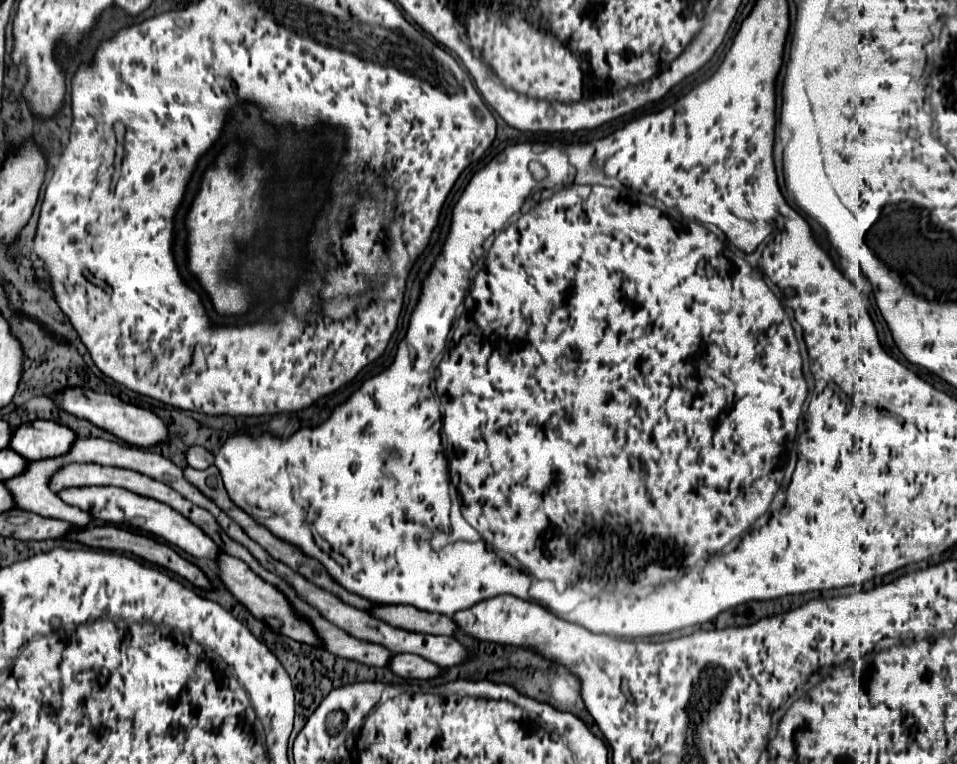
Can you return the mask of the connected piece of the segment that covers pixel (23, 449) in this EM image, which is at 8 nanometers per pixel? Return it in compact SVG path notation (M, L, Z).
M35 420L13 432L11 448L27 460L45 460L67 454L75 440L77 434L71 428L55 420Z

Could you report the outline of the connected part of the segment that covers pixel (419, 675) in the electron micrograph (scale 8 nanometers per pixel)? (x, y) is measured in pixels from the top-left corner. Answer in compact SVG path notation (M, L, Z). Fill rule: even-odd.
M397 654L395 658L391 658L389 668L397 676L411 680L431 680L443 672L443 668L439 668L437 664L415 654Z

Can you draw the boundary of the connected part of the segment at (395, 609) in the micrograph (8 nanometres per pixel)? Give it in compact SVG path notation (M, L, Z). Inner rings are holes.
M379 606L371 614L379 616L381 620L387 620L389 624L395 624L395 628L423 632L423 634L453 636L459 630L451 616L437 612L423 612L411 606Z

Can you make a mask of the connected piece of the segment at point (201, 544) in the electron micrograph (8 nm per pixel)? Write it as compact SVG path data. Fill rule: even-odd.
M69 488L67 492L59 492L59 498L71 506L77 506L89 512L93 518L99 518L99 520L105 520L117 526L129 526L139 532L155 534L163 538L165 542L179 546L181 550L185 550L187 554L195 558L209 558L213 562L219 560L221 548L191 520L187 520L185 516L181 516L179 512L175 512L171 506L163 502L157 502L145 496L135 496L133 492L125 492L121 488Z

